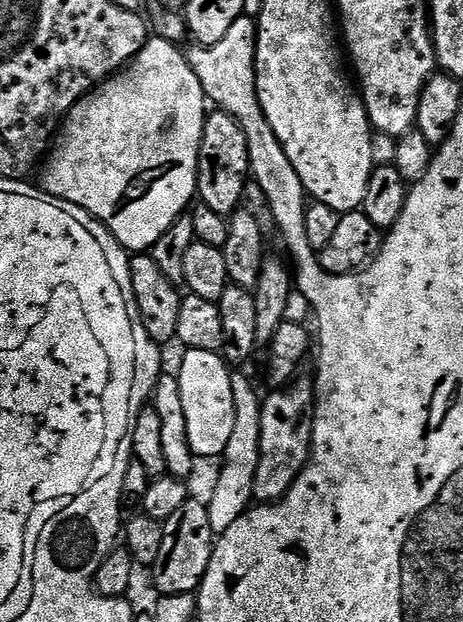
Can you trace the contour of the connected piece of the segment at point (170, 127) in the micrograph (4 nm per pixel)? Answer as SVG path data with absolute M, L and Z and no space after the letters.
M155 36L149 37L148 43L133 56L132 61L124 69L116 71L111 78L101 82L96 89L89 90L83 98L77 100L70 107L58 127L58 133L43 159L42 169L39 171L41 174L38 185L44 193L49 194L51 198L66 200L85 210L91 218L98 219L100 223L107 226L116 241L128 252L151 251L158 236L162 236L162 232L166 232L166 228L170 228L170 224L174 224L174 220L178 220L181 214L193 205L194 199L197 197L198 152L202 144L206 99L198 76L194 76L194 68L188 62L185 51L183 49L180 51L180 49L181 47L177 43L167 42L166 39Z

